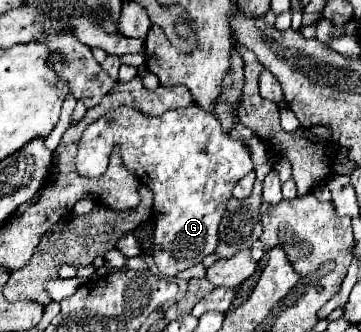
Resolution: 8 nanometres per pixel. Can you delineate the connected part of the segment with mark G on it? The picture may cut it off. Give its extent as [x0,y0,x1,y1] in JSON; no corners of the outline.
[119,104,253,278]

